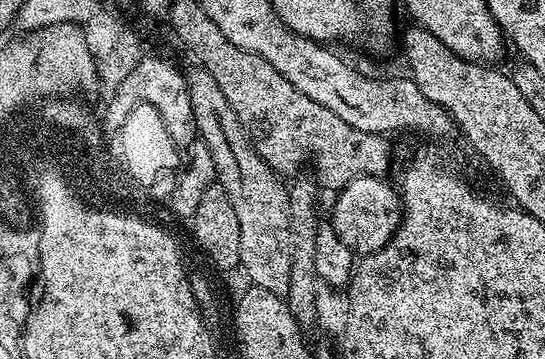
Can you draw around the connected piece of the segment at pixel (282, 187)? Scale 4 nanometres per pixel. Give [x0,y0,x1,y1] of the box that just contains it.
[187,68,293,295]

